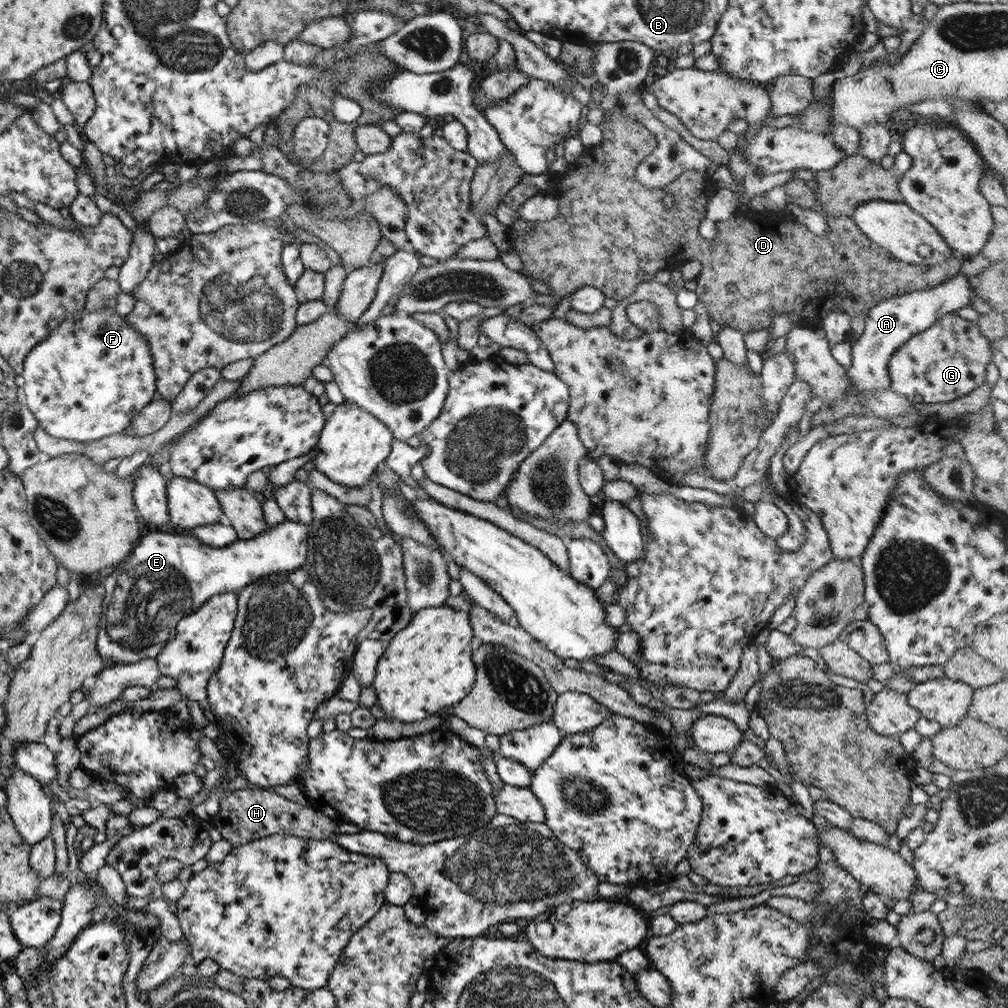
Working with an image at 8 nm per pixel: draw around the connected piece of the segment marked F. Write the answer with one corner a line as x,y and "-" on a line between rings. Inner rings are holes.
113,308
85,312
77,310
58,324
43,341
37,342
22,362
24,405
49,436
87,442
121,434
129,426
130,418
156,398
155,375
146,340
125,317
115,314

